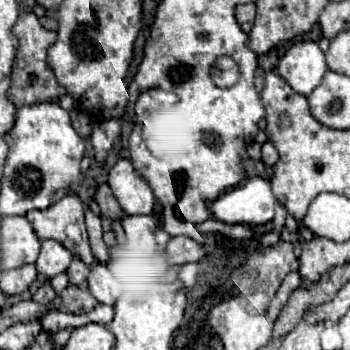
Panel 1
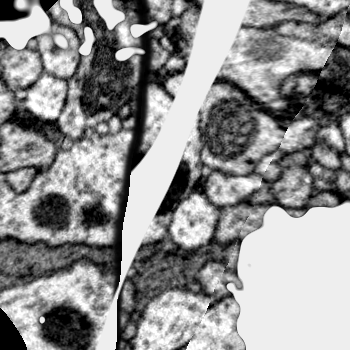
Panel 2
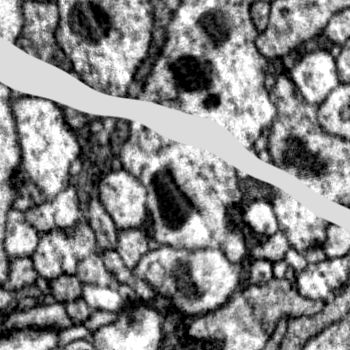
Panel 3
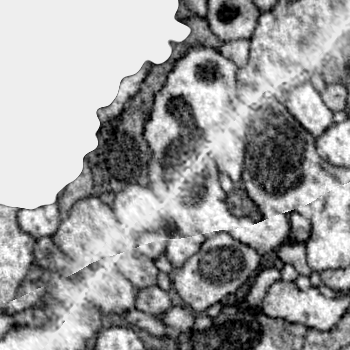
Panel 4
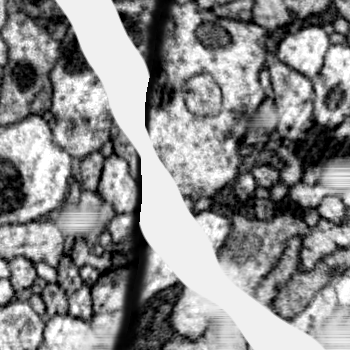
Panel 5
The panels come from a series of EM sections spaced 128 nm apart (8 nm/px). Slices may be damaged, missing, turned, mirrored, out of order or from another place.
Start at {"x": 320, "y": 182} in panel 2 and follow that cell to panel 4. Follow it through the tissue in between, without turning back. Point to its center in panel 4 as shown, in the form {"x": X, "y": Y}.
{"x": 152, "y": 301}

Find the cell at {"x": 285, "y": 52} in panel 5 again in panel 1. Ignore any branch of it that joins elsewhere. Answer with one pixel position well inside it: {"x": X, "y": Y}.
{"x": 304, "y": 66}

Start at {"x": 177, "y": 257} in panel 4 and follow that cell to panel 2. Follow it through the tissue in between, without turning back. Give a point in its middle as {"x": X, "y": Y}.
{"x": 222, "y": 189}

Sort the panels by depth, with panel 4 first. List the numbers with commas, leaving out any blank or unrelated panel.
4, 2, 3, 1, 5

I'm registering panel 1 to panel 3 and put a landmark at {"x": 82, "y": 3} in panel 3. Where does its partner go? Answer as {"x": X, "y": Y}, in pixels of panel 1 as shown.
{"x": 82, "y": 19}

